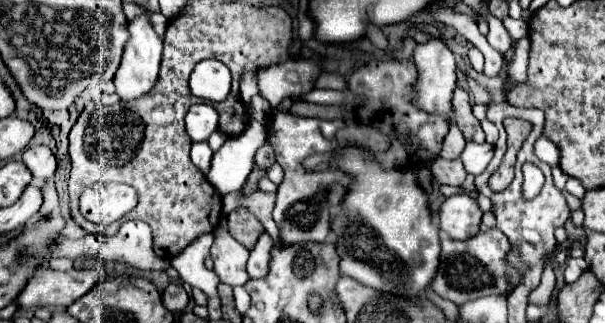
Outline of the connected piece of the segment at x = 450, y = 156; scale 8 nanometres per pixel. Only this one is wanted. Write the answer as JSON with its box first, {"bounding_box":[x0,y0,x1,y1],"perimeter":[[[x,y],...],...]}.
{"bounding_box":[441,124,467,160],"perimeter":[[[451,124],[449,134],[447,134],[445,140],[443,140],[441,158],[445,158],[445,160],[455,160],[455,158],[459,158],[461,152],[463,152],[463,148],[465,148],[465,144],[467,144],[467,142],[465,142],[461,130],[459,130],[455,124]]]}

